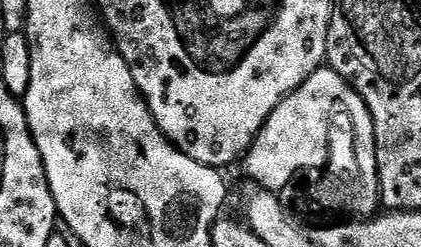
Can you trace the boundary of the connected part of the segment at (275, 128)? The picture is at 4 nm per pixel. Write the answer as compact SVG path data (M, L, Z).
M320 68L313 72L313 76L309 76L309 80L305 80L305 84L301 84L285 100L281 100L281 104L277 104L247 151L245 163L248 176L255 181L252 183L264 190L283 192L294 180L298 170L309 172L315 162L323 162L323 154L327 154L327 141L331 139L327 125L336 116L354 120L355 135L359 138L359 166L363 166L368 176L379 176L373 120L369 108L365 108L365 100L361 100L355 89L344 78L337 76L335 70Z

